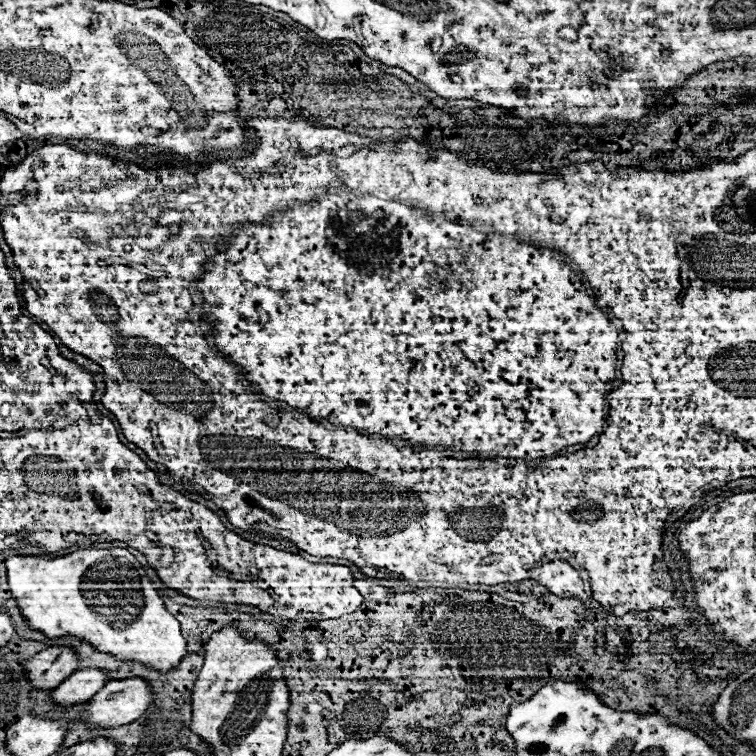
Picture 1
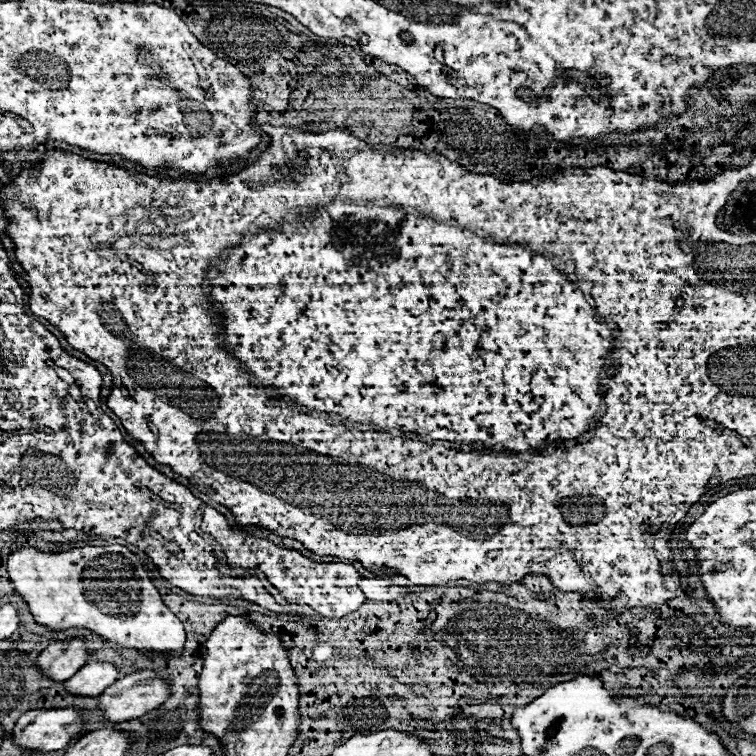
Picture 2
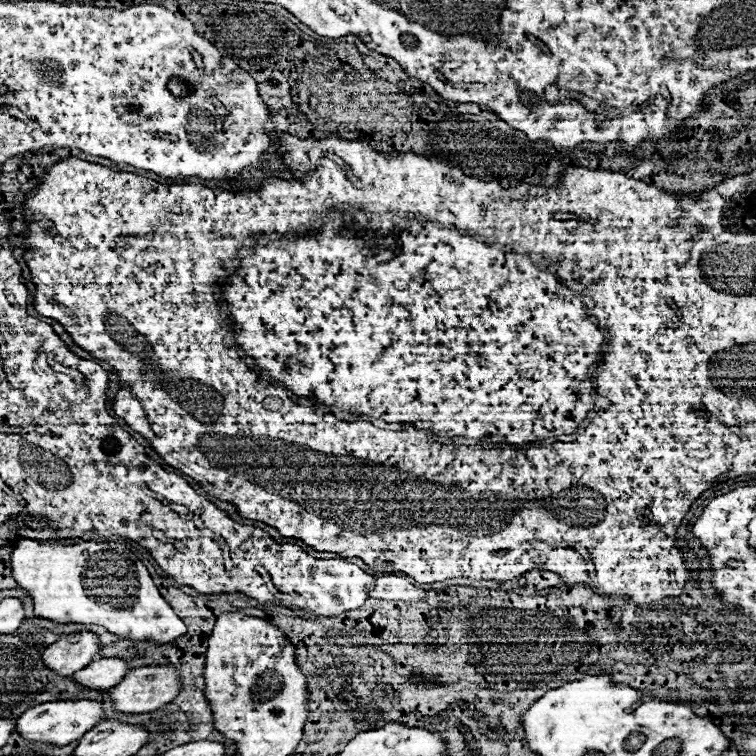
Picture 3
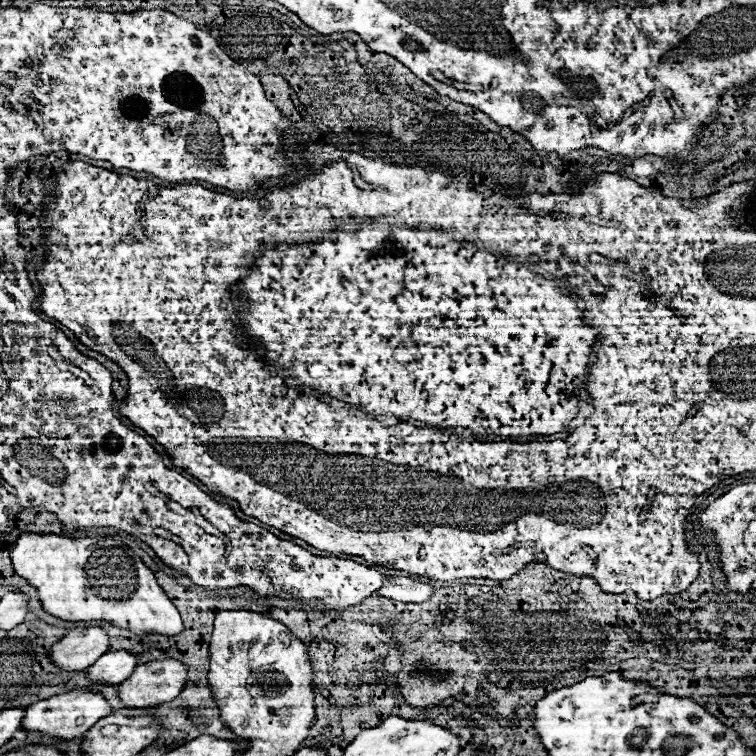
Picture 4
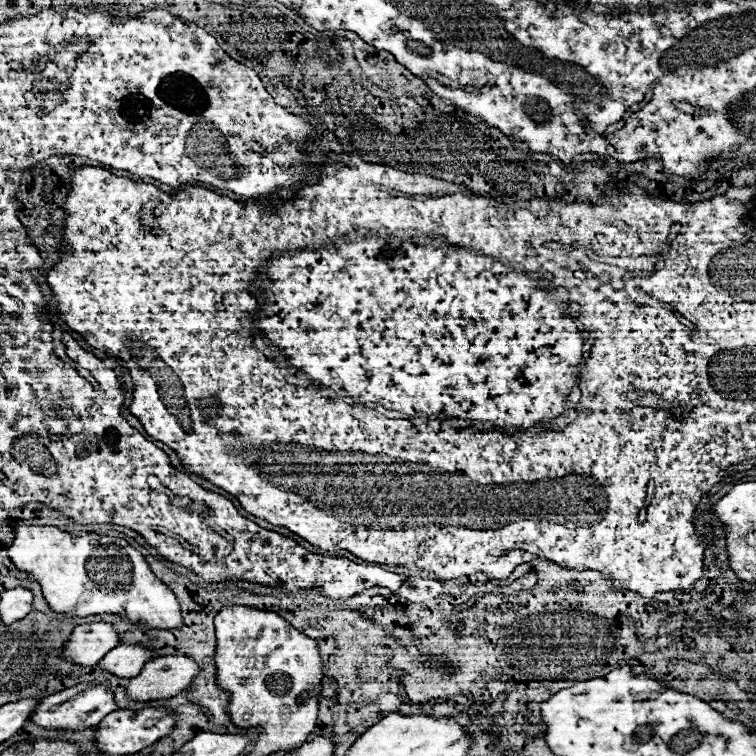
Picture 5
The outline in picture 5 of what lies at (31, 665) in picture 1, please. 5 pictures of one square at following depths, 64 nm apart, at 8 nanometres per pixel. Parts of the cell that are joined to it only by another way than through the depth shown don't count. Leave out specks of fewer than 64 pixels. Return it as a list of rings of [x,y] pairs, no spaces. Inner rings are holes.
[[[108,622],[80,624],[72,630],[70,640],[64,644],[64,658],[80,666],[94,666],[118,644],[120,634],[114,630],[112,624]]]

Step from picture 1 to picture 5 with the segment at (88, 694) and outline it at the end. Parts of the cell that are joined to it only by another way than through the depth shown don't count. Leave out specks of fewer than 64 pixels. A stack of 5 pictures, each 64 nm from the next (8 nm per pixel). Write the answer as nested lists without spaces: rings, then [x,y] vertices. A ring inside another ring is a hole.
[[[116,646],[112,648],[100,662],[98,666],[114,676],[120,678],[132,678],[140,674],[144,664],[154,658],[154,652],[146,646]]]

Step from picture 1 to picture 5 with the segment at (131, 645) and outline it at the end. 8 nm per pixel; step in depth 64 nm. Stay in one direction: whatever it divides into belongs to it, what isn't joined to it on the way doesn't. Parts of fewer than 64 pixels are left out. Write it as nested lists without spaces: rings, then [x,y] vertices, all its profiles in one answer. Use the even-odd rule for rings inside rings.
[[[18,520],[14,542],[8,546],[8,558],[18,570],[32,574],[36,582],[40,582],[42,594],[54,612],[68,616],[110,612],[150,628],[182,626],[176,596],[160,578],[156,578],[144,556],[124,538],[98,534],[72,536],[56,526],[32,526]]]

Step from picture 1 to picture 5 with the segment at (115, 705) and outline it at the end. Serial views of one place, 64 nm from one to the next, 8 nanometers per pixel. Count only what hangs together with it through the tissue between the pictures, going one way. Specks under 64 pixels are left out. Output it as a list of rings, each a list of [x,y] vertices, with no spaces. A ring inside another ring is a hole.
[[[162,656],[144,666],[144,670],[130,678],[128,696],[136,702],[172,698],[180,694],[196,676],[200,666],[190,656]]]

